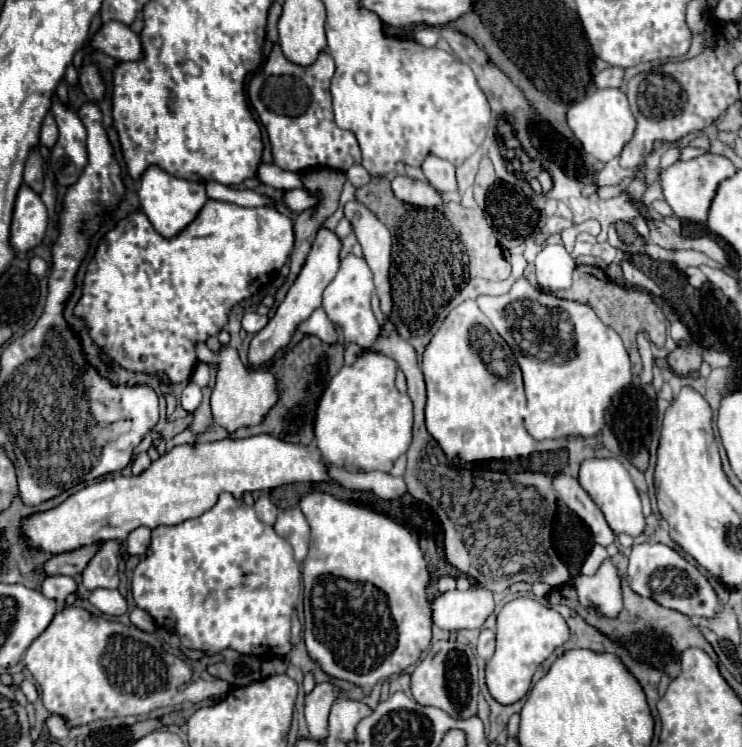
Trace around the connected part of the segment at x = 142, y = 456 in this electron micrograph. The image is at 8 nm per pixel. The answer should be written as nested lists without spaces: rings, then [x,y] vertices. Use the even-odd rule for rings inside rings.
[[[138,453],[136,457],[134,457],[134,461],[132,461],[132,473],[134,475],[140,475],[144,469],[148,469],[150,467],[150,457],[148,457],[148,453]]]

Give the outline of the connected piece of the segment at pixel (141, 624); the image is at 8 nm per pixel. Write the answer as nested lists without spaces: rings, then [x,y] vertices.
[[[138,607],[130,613],[130,621],[132,621],[134,627],[138,627],[138,629],[142,629],[142,631],[146,631],[146,633],[154,633],[154,631],[156,631],[154,619],[152,619],[146,611],[142,611],[142,609],[138,609]]]

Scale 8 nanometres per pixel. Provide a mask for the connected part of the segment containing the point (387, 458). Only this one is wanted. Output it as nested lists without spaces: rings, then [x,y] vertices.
[[[366,351],[362,353],[352,365],[344,365],[328,383],[328,387],[324,389],[324,395],[320,395],[320,403],[316,403],[316,423],[314,423],[314,443],[318,447],[318,451],[322,453],[322,457],[336,465],[336,467],[342,467],[346,471],[352,471],[352,473],[358,473],[358,471],[390,471],[394,467],[394,461],[406,453],[410,441],[412,441],[412,401],[406,393],[400,393],[394,385],[394,377],[396,377],[396,363],[386,357],[386,355],[380,355],[376,351]]]

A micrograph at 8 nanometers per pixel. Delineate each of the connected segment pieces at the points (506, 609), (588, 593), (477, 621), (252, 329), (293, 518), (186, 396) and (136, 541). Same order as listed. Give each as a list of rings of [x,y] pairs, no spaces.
[[[518,597],[508,601],[498,613],[494,657],[486,663],[486,685],[492,697],[502,705],[510,705],[522,699],[530,689],[536,667],[558,645],[564,645],[566,641],[568,641],[568,625],[558,611],[530,597]]]
[[[604,559],[596,575],[586,577],[578,575],[574,579],[578,599],[586,607],[596,607],[606,617],[616,617],[622,609],[622,589],[620,589],[620,575],[614,567],[612,559]]]
[[[484,587],[446,591],[430,601],[432,623],[444,631],[478,629],[494,611],[492,593]]]
[[[246,313],[244,319],[242,319],[242,327],[250,335],[258,333],[262,327],[266,327],[266,323],[268,323],[268,317],[260,315],[260,313]]]
[[[290,507],[290,509],[280,511],[280,515],[278,515],[276,523],[274,523],[274,531],[292,545],[294,559],[298,563],[302,563],[306,553],[308,553],[310,527],[308,527],[306,517],[300,511],[300,507]]]
[[[188,383],[186,385],[186,389],[184,389],[184,393],[182,393],[182,399],[180,399],[180,405],[188,411],[188,413],[192,413],[198,405],[200,405],[200,401],[202,401],[202,391],[200,391],[200,387],[196,387],[196,383]]]
[[[138,527],[130,533],[130,537],[126,539],[126,547],[130,555],[144,555],[148,545],[150,545],[150,533],[152,529],[148,527]]]

